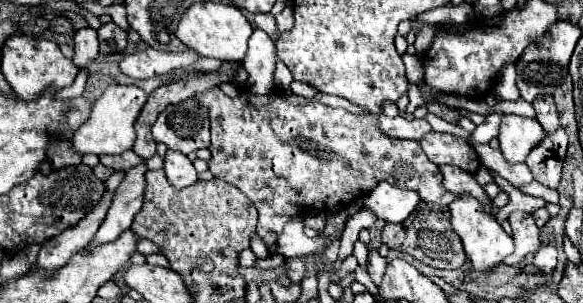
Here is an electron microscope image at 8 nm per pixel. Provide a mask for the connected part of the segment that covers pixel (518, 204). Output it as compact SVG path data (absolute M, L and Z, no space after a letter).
M490 171L490 173L498 186L509 194L509 203L499 209L500 211L496 214L498 223L502 224L514 210L532 214L537 209L546 205L546 202L542 198L526 195L511 185L508 181L500 177L497 173L494 173L493 171Z

